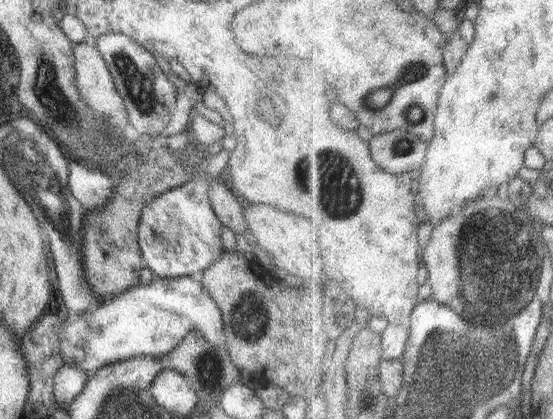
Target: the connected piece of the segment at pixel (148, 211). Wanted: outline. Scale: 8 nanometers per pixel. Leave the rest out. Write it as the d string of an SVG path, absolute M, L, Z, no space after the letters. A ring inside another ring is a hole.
M211 159L205 166L206 176L189 180L149 199L140 212L137 241L141 259L160 278L199 276L215 261L221 259L221 222L214 214L207 183L219 179L222 165ZM207 179L207 182L205 182Z

